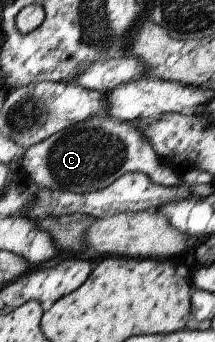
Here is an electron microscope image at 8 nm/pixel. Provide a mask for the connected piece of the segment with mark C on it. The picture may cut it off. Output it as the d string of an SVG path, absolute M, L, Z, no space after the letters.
M94 115L29 147L22 159L22 170L22 176L32 179L38 187L72 193L104 189L128 172L146 173L164 187L185 185L178 174L164 167L150 141L134 123L102 115Z

